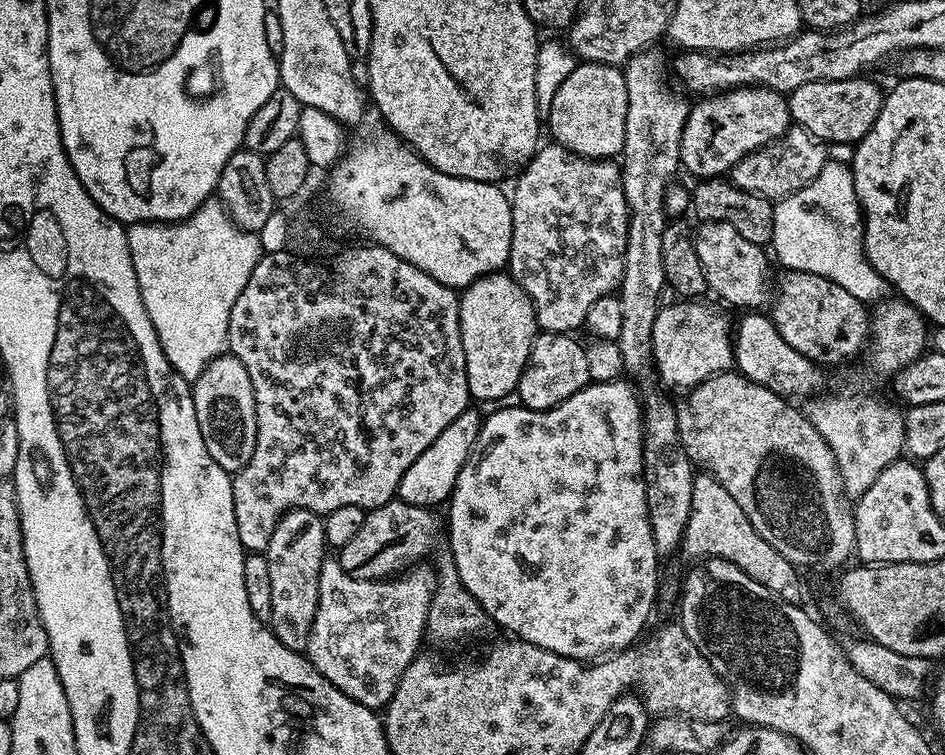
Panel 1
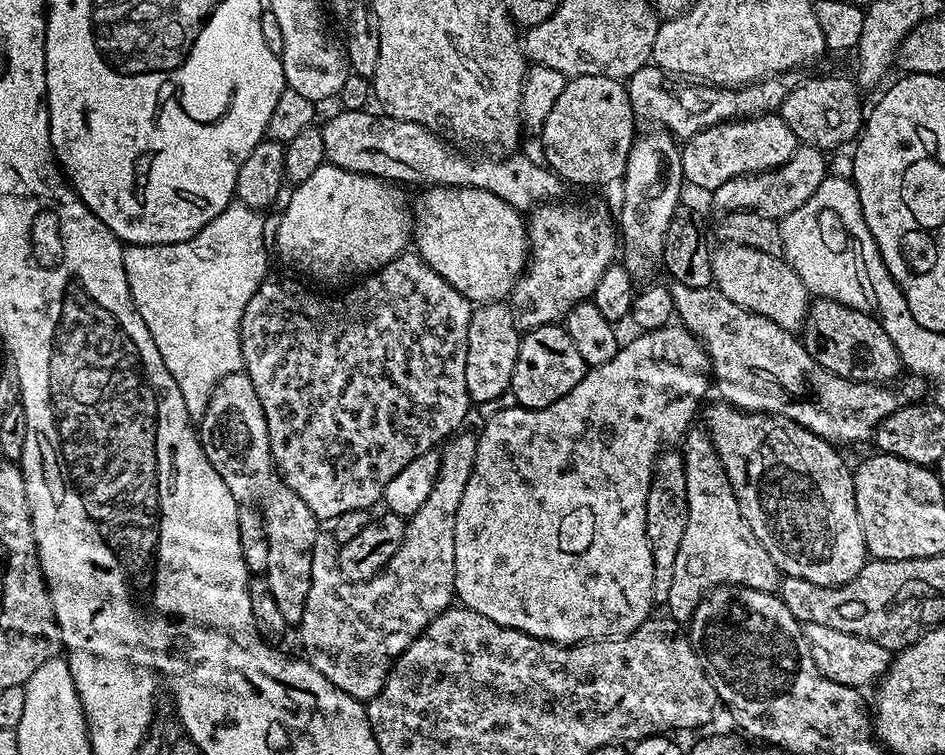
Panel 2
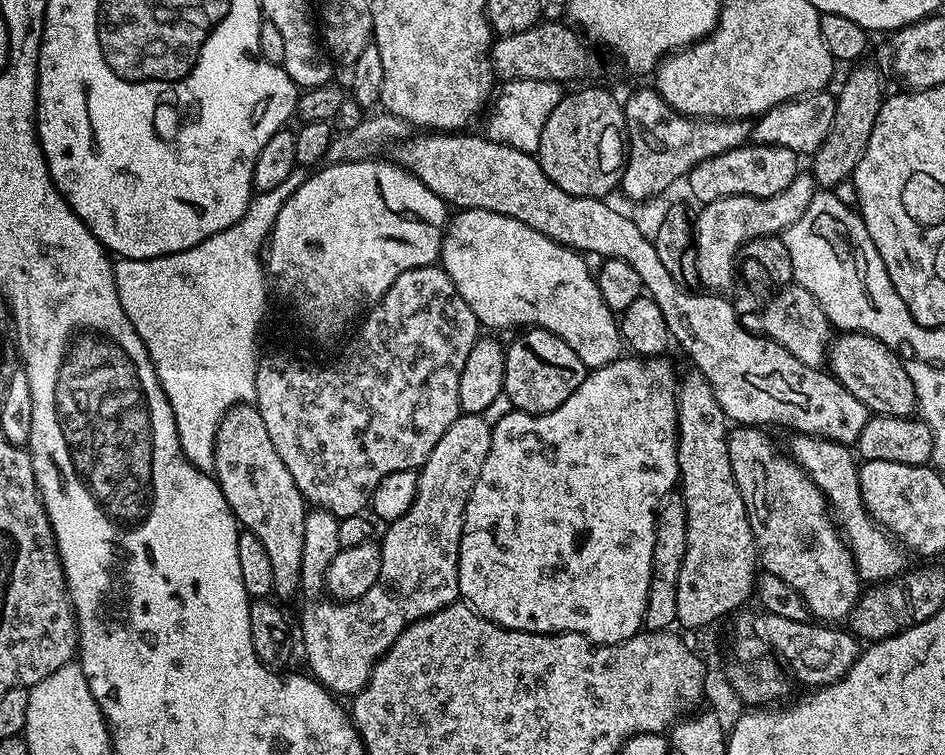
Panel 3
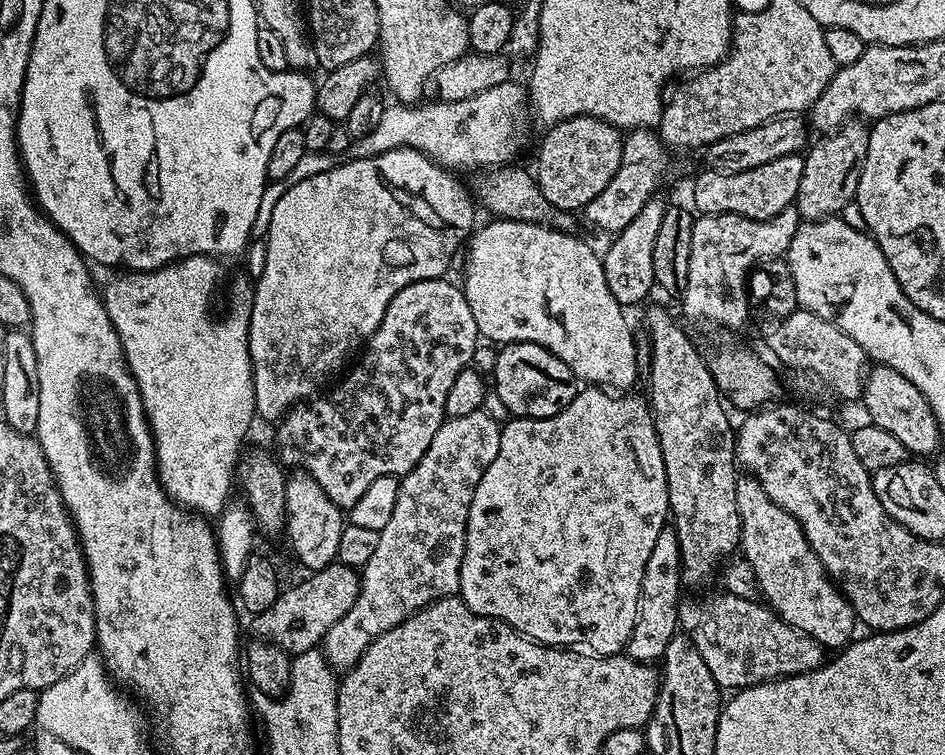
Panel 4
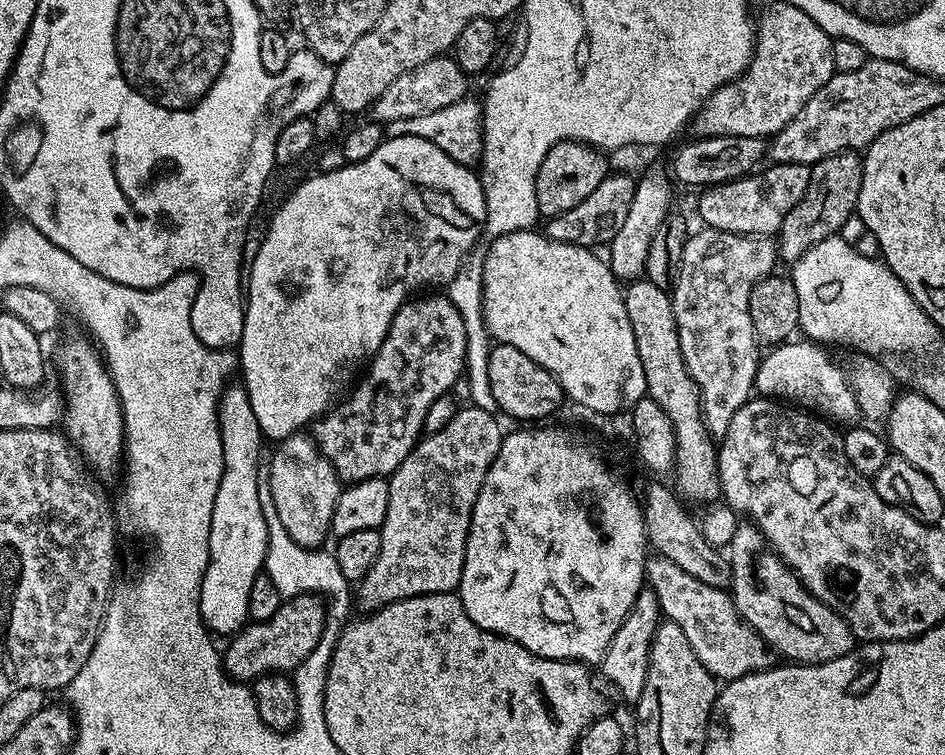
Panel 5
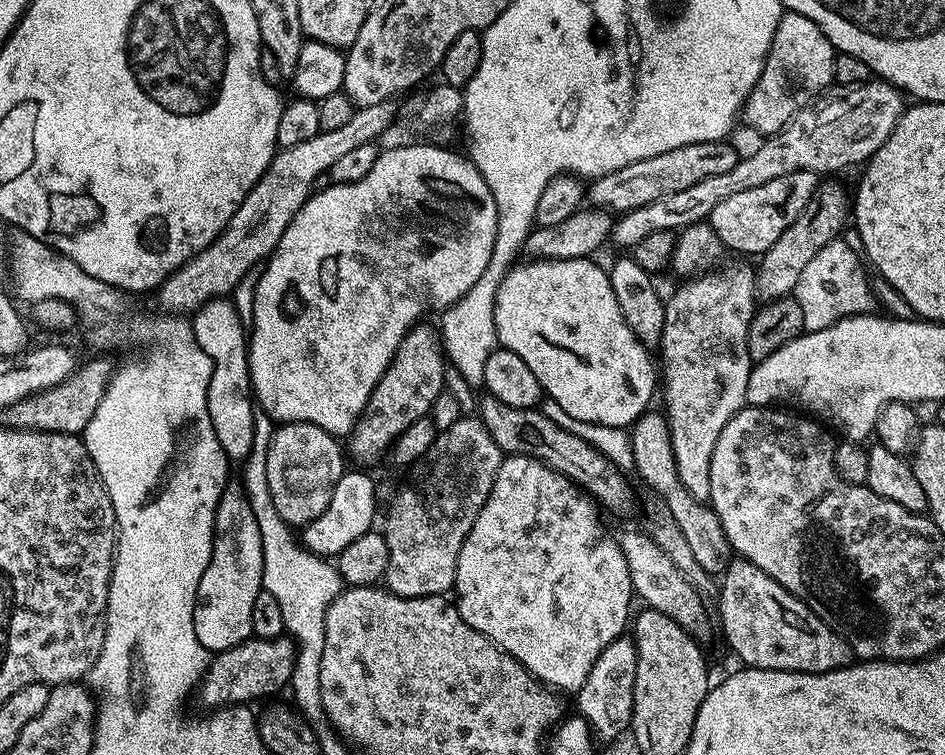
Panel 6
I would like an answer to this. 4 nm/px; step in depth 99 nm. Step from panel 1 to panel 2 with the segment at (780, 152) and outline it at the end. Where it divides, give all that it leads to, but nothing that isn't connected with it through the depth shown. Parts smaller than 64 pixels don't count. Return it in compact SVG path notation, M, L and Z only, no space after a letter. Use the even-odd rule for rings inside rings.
M797 147L796 152L786 163L769 172L755 172L753 176L739 176L730 182L722 182L711 193L712 204L720 214L729 212L757 212L777 222L786 214L794 214L822 186L824 179L830 175L830 168L824 161L825 153L818 148Z

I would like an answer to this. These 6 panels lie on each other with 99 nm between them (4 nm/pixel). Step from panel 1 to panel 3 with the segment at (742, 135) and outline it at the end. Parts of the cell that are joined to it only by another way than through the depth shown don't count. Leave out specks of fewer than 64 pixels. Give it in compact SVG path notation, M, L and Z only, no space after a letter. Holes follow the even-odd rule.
M749 142L695 164L688 171L686 183L692 191L693 198L697 200L697 205L700 206L727 196L770 198L774 194L782 194L782 190L786 190L786 186L794 182L798 171L796 160L798 160L797 153L790 151L789 148Z

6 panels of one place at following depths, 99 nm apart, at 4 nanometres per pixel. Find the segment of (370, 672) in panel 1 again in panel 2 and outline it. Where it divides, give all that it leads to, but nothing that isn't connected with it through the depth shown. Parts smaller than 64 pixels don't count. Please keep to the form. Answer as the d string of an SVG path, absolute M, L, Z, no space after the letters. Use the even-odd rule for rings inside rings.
M461 431L459 434L453 435L451 439L443 445L440 458L440 469L438 470L438 478L434 482L434 490L430 490L430 495L426 498L426 502L422 502L422 507L418 509L414 515L407 517L404 526L403 544L398 546L394 558L390 558L390 562L377 576L373 576L367 580L357 580L355 582L347 580L340 569L338 545L331 531L317 531L316 537L314 538L314 550L310 550L310 594L306 594L306 610L302 610L302 622L298 626L300 644L304 647L305 652L303 652L303 655L306 657L308 663L314 666L314 670L318 670L318 674L330 678L330 682L334 682L334 686L338 686L338 690L350 694L354 699L361 702L372 700L380 693L388 677L388 672L392 669L392 663L407 650L407 647L410 646L410 642L414 642L414 638L418 638L418 634L422 634L422 630L426 630L428 623L434 618L438 618L438 614L445 612L453 603L454 593L456 591L454 526L458 518L458 506L462 502L462 493L466 491L466 482L470 482L470 474L474 470L474 458L476 457L476 436L473 435L473 433L463 432L464 431Z

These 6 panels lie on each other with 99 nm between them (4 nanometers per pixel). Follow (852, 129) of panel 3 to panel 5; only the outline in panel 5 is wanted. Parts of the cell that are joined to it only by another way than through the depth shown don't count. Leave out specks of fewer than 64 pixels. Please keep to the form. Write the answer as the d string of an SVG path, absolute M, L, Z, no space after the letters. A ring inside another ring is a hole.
M844 151L832 153L826 158L822 158L816 164L810 167L810 186L806 186L806 194L794 206L794 210L790 210L790 214L786 214L786 218L782 222L780 231L778 233L778 256L781 261L788 260L787 262L794 262L798 258L802 258L802 254L806 254L806 250L810 250L810 246L818 246L818 242L822 242L826 238L837 235L841 231L840 227L847 222L848 219L853 219L856 212L856 203L858 202L858 194L862 190L862 174L864 173L864 161L855 151Z

